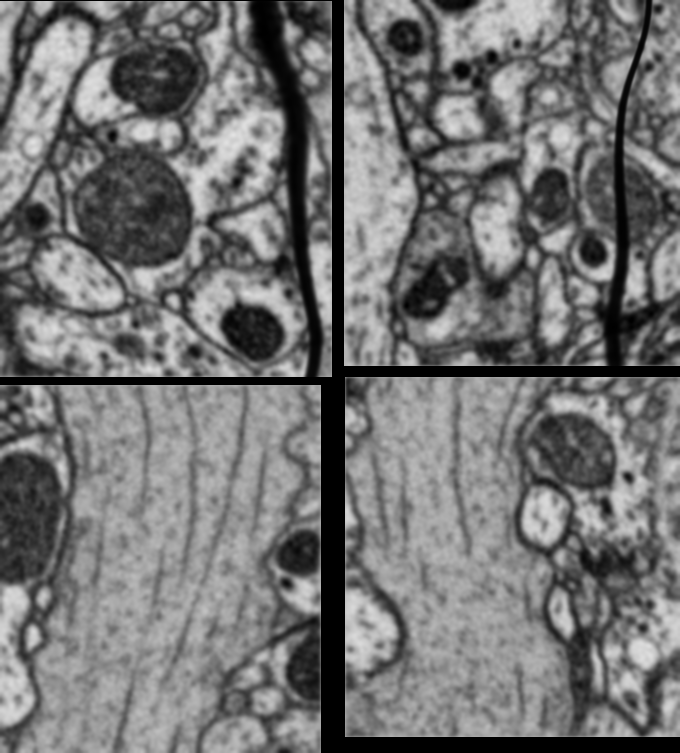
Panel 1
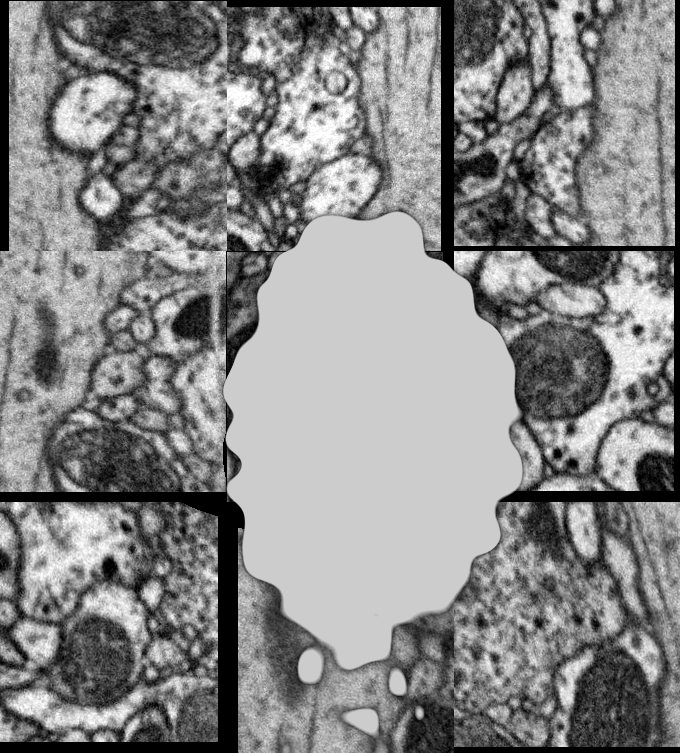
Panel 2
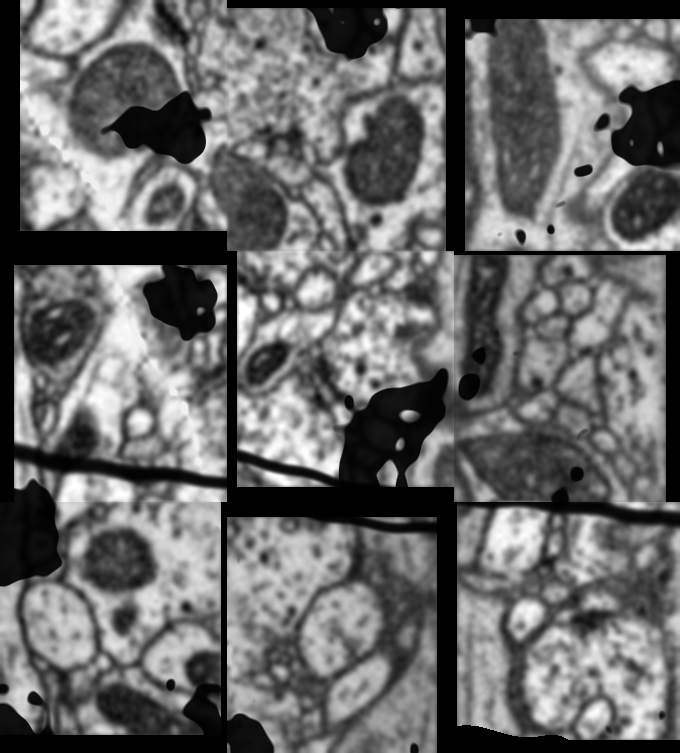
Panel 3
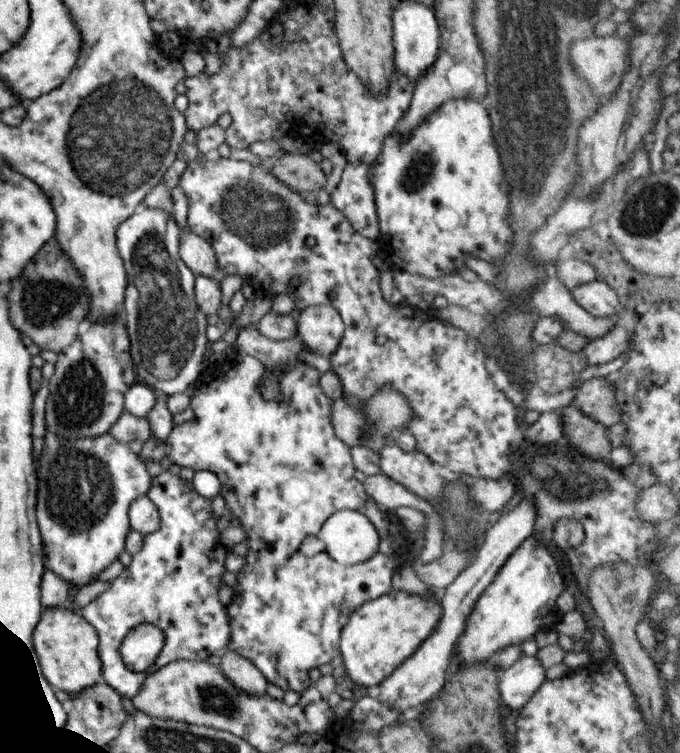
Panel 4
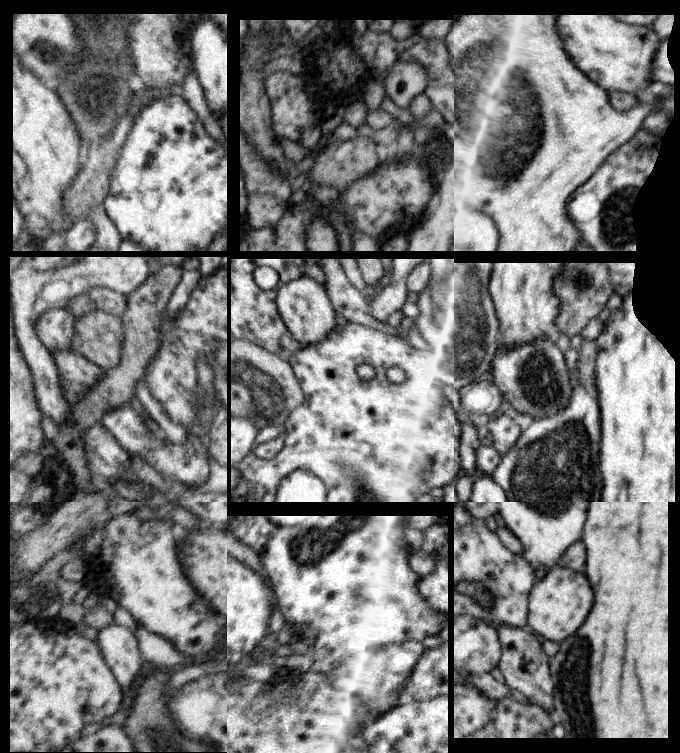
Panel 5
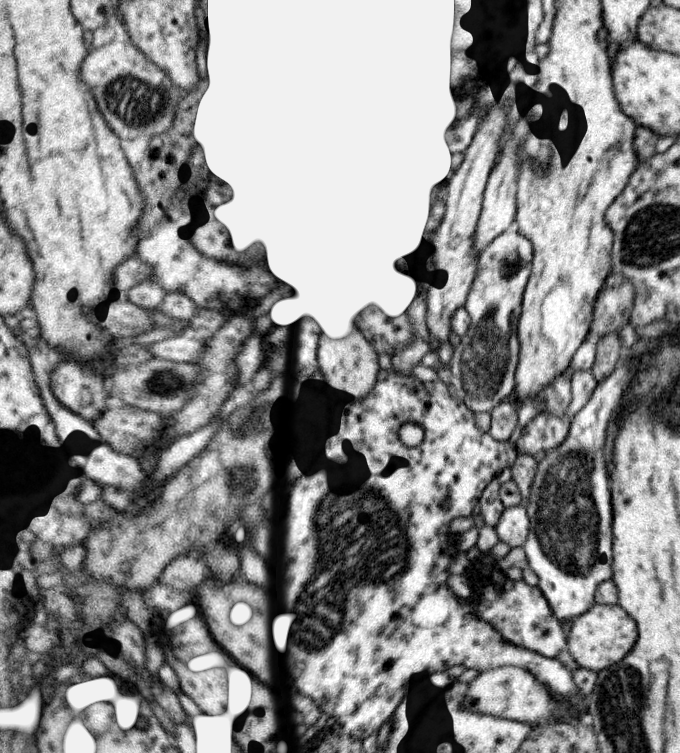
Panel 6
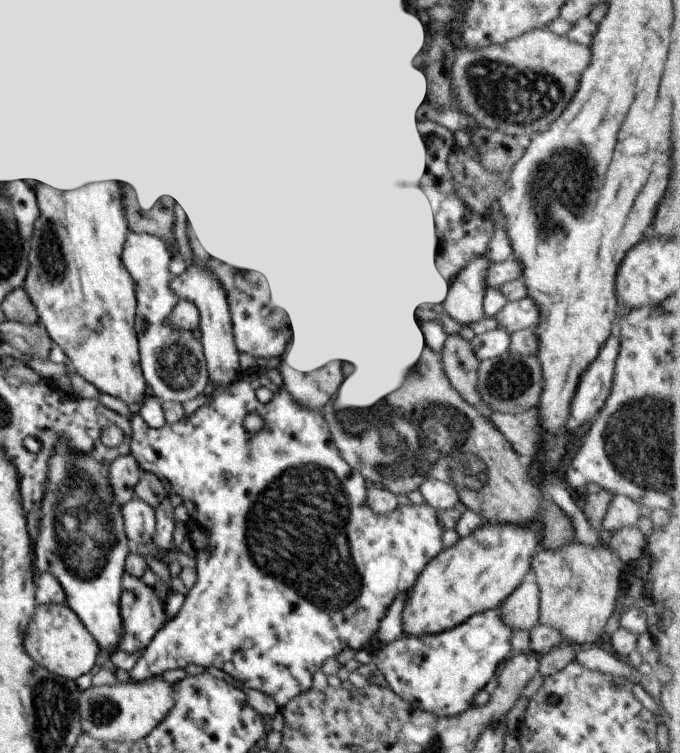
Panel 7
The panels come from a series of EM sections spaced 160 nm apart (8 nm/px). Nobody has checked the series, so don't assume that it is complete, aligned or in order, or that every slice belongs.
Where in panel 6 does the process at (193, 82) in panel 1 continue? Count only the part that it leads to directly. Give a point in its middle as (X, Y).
(567, 553)

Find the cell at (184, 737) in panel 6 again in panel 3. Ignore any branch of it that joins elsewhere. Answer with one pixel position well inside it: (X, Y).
(528, 617)

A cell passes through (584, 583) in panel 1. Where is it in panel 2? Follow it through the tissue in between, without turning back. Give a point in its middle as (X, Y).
(136, 177)

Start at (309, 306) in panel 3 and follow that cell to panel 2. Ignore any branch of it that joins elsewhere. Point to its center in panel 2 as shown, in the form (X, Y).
(515, 93)

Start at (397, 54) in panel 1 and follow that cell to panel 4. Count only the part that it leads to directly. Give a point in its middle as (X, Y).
(0, 22)

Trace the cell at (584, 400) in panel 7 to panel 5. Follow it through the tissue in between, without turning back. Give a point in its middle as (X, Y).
(55, 331)

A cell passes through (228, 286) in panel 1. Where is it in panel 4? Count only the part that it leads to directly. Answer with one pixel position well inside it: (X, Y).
(196, 693)

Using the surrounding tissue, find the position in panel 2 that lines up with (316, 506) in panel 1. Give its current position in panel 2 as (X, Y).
(443, 673)

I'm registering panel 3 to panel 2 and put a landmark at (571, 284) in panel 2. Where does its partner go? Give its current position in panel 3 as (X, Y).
(145, 494)

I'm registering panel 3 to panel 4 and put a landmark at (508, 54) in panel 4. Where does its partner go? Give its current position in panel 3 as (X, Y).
(505, 58)

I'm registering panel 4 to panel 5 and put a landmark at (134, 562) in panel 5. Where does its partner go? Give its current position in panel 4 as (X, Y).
(514, 604)

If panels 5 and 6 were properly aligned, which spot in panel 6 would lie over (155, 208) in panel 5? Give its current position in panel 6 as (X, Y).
(197, 240)

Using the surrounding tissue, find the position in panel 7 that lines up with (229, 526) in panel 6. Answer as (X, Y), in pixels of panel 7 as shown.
(476, 504)

